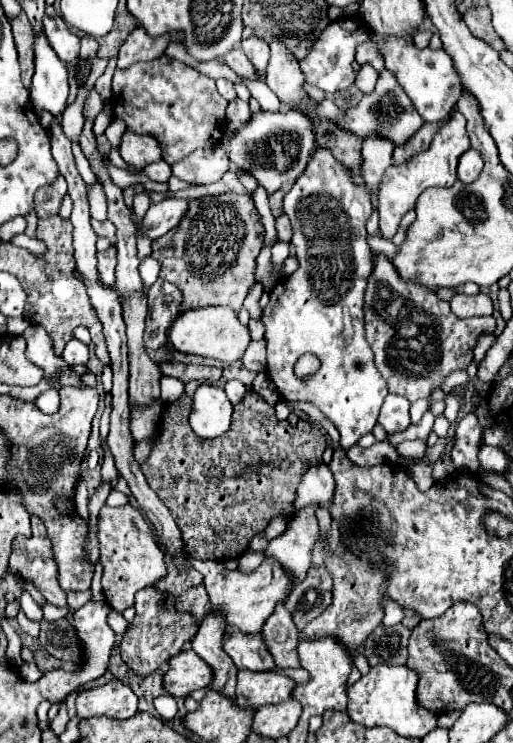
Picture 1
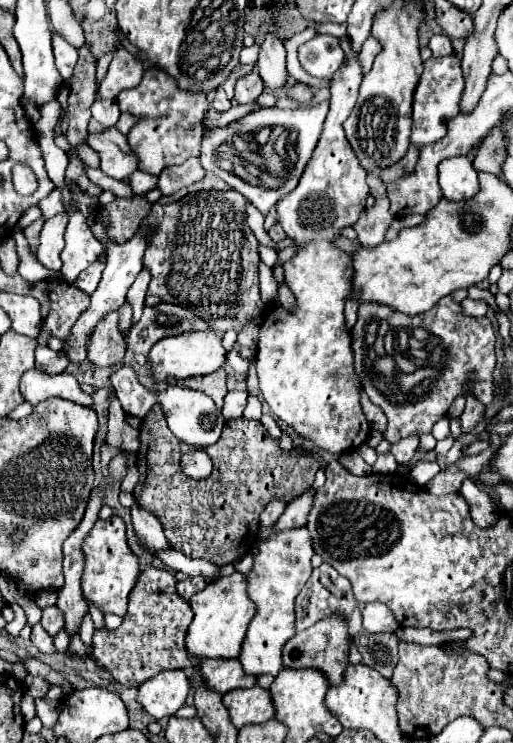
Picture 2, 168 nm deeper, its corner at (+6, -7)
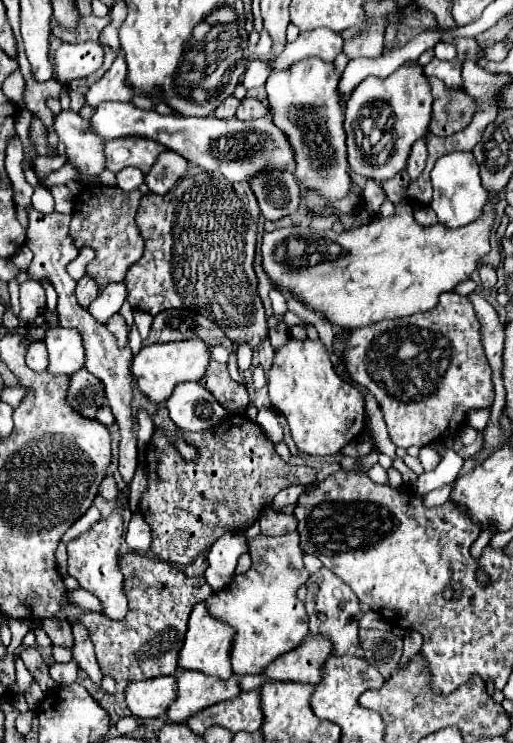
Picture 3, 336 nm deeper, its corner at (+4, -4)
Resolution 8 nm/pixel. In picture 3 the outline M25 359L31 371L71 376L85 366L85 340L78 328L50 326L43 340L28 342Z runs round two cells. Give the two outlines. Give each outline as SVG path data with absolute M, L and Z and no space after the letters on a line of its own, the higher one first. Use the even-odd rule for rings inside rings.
M47 327L43 342L49 354L47 374L71 376L85 366L85 340L78 328Z
M43 340L28 342L27 353L25 355L26 365L31 371L42 373L47 372L49 367L49 354Z

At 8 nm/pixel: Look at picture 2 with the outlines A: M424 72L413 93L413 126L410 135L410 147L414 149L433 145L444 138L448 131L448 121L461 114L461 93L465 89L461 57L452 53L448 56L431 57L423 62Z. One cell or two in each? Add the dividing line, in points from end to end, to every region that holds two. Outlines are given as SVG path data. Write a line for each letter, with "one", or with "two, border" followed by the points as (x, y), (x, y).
A: one

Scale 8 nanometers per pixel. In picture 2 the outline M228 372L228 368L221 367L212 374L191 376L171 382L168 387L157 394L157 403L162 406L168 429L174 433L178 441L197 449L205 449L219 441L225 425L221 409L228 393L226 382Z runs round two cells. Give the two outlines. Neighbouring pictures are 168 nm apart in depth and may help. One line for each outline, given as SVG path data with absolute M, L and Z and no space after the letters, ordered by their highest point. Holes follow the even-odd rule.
M221 367L205 376L191 376L190 378L176 381L177 386L197 390L207 394L216 403L217 408L222 409L224 398L228 393L227 374L229 370L226 367Z
M171 382L157 396L157 403L162 406L168 429L174 433L178 441L185 442L190 447L197 449L205 449L219 441L225 418L221 409L217 408L216 403L207 394L177 386L176 382Z

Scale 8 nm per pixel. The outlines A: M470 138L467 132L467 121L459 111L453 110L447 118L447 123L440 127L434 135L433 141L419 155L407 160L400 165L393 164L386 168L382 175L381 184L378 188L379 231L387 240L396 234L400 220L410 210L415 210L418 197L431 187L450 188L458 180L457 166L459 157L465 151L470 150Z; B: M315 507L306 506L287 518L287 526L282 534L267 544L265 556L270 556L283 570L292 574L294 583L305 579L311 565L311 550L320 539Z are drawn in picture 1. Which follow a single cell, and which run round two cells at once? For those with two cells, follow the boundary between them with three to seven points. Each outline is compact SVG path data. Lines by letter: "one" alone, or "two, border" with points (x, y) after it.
A: one
B: one

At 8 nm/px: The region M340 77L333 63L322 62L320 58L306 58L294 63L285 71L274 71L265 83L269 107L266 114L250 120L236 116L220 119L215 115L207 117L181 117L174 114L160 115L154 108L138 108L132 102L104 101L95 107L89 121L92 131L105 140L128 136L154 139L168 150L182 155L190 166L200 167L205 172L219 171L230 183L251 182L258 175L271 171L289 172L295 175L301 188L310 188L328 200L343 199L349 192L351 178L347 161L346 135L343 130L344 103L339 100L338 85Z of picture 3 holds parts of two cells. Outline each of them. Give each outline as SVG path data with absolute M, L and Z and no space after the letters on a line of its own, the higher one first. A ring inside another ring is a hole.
M306 58L294 63L290 69L274 71L265 83L269 108L275 113L280 128L289 134L289 141L296 152L297 170L293 174L299 186L319 192L328 200L343 199L349 192L353 177L347 161L346 135L343 130L344 103L339 100L339 81L333 63L322 62L320 58Z
M104 101L95 107L89 121L92 131L105 140L128 136L154 139L168 150L182 155L191 167L200 167L205 172L219 171L230 183L251 182L258 175L271 171L293 174L297 170L297 156L289 134L277 124L275 113L269 107L262 117L241 120L236 116L220 119L215 115L203 118L160 115L154 108L138 108L132 102Z

